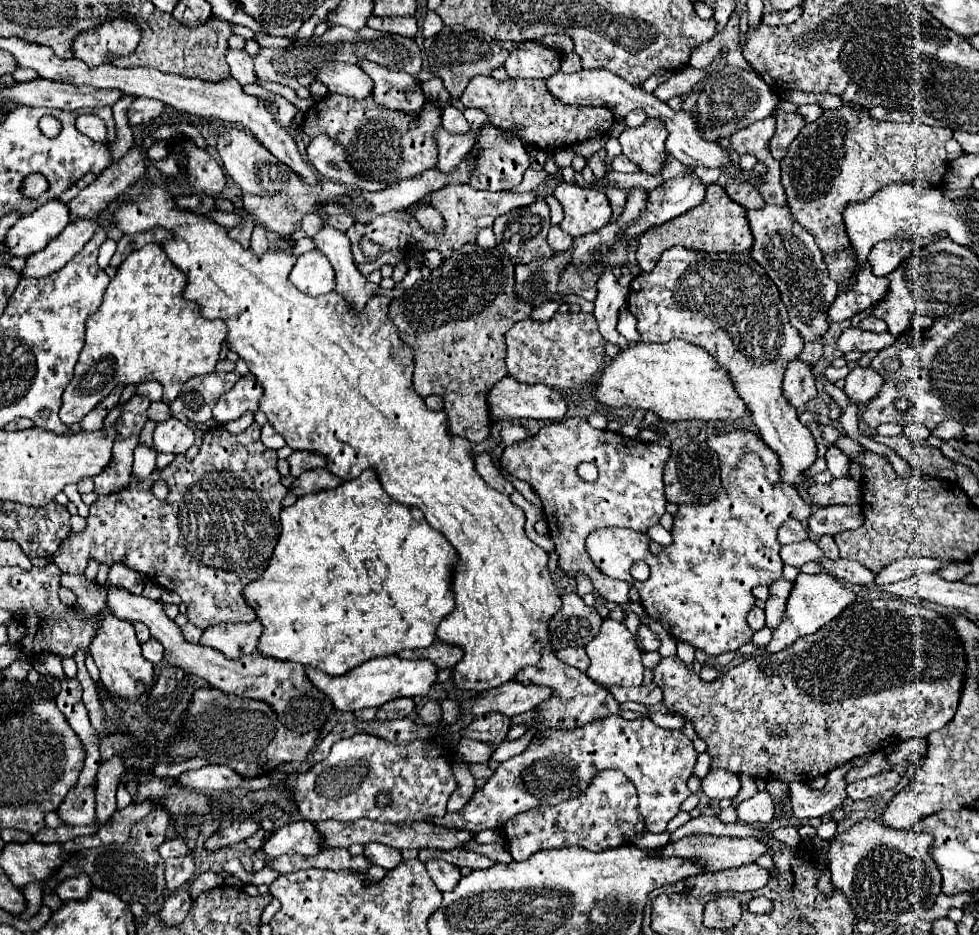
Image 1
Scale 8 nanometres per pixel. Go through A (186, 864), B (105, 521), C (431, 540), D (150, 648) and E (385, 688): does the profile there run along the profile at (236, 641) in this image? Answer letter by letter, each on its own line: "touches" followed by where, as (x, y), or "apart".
A: apart
B: touches (229, 622)
C: touches (260, 635)
D: apart
E: apart

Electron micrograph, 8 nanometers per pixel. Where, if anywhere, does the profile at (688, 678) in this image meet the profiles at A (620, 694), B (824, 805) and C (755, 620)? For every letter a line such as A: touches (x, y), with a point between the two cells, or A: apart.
A: touches (660, 689)
B: touches (838, 766)
C: apart

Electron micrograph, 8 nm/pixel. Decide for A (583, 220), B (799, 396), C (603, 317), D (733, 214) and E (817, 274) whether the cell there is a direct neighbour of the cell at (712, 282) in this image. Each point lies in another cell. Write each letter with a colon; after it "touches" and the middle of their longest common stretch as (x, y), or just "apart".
A: apart
B: touches (782, 382)
C: touches (627, 296)
D: touches (692, 251)
E: touches (780, 296)

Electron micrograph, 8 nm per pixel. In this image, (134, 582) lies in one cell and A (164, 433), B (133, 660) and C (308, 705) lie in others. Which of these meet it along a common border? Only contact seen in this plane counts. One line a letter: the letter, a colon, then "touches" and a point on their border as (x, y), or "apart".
A: apart
B: apart
C: touches (125, 590)

